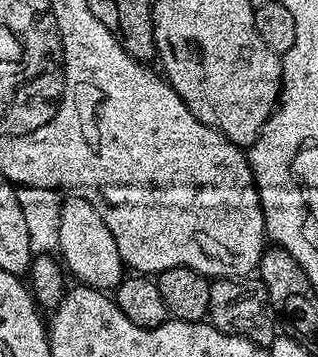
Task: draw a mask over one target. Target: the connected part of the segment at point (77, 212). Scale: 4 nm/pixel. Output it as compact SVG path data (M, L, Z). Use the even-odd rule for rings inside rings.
M76 195L62 200L60 222L58 223L58 246L61 263L71 277L74 276L79 285L99 290L113 290L124 278L124 265L120 258L120 250L116 246L116 238L112 238L112 230L104 226L104 218L100 218L97 208Z

